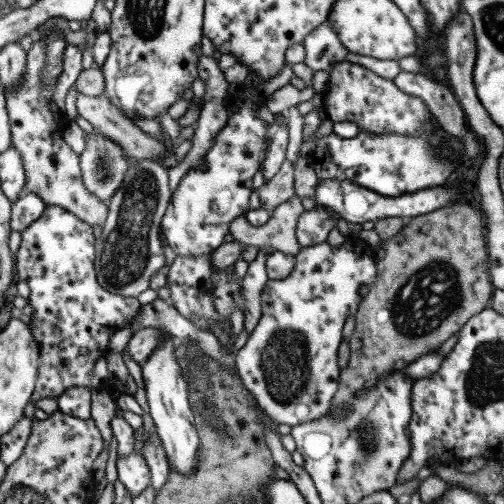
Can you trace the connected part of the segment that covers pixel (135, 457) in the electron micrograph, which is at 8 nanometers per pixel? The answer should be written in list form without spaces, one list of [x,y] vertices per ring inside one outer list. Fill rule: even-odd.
[[[130,452],[130,456],[120,456],[116,460],[117,480],[131,492],[132,498],[137,497],[151,484],[151,474],[146,460],[138,452]]]

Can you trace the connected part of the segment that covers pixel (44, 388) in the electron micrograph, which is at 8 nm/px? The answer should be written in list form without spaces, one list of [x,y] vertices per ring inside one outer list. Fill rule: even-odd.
[[[46,206],[42,216],[35,220],[21,232],[21,244],[16,252],[15,273],[22,282],[26,282],[30,289],[28,303],[34,308],[34,319],[29,325],[34,338],[40,344],[41,365],[35,383],[35,390],[31,401],[42,398],[57,398],[70,388],[81,386],[94,390],[91,384],[91,372],[100,358],[106,356],[111,336],[126,327],[126,323],[136,316],[141,304],[136,296],[120,296],[119,293],[108,292],[99,283],[94,268],[95,241],[92,227],[80,220],[72,212],[60,207]]]

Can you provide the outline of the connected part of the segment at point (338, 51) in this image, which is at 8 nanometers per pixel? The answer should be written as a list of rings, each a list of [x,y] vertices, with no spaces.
[[[327,18],[303,40],[302,44],[306,49],[303,62],[308,68],[314,71],[331,71],[345,60],[349,52],[342,46],[340,38],[334,31],[333,22]]]

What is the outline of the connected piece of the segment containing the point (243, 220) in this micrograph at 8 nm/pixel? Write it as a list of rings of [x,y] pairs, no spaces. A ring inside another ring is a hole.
[[[296,195],[279,204],[262,226],[252,226],[245,215],[237,216],[229,226],[229,234],[242,244],[270,246],[276,251],[296,255],[304,247],[295,235],[298,219],[304,211],[301,198]]]

